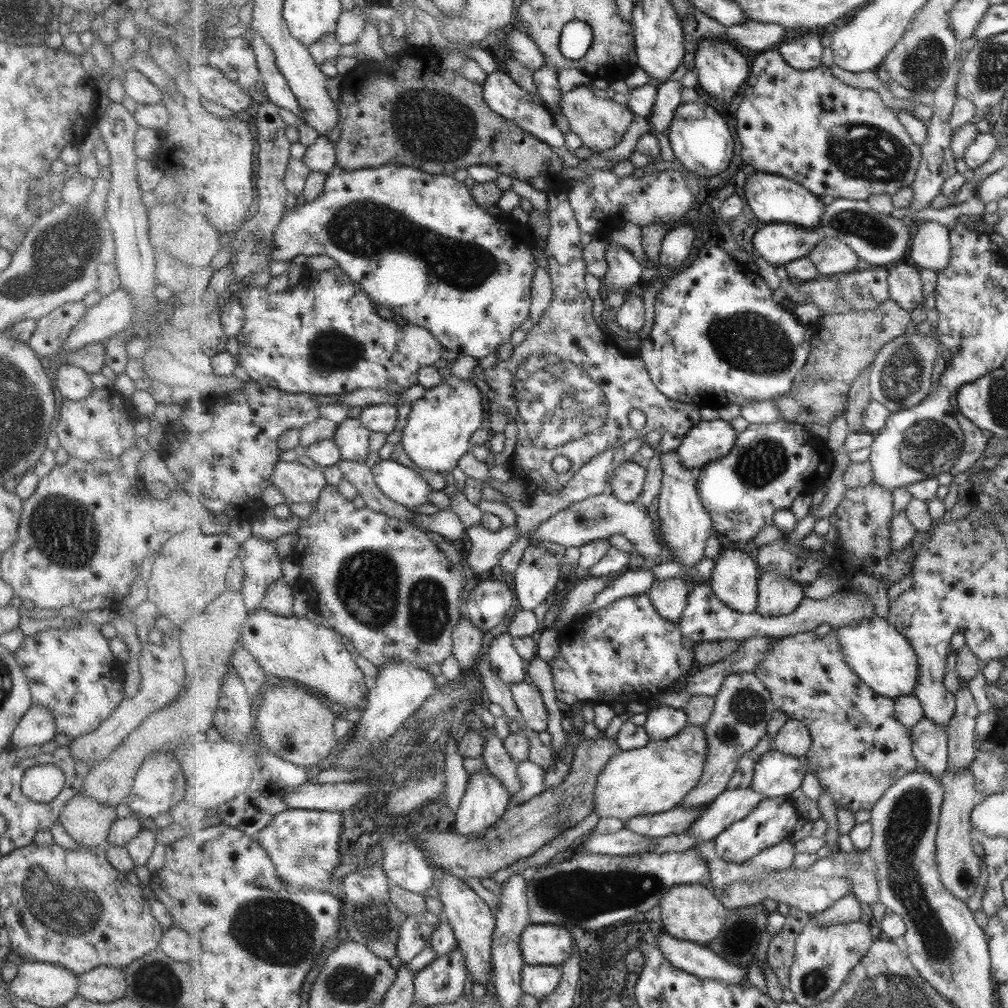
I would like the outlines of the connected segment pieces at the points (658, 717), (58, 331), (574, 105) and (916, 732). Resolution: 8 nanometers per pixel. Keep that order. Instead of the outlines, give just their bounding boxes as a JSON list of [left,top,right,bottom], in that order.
[[644,706,689,741],[25,300,87,358],[559,86,635,152],[912,717,948,777]]

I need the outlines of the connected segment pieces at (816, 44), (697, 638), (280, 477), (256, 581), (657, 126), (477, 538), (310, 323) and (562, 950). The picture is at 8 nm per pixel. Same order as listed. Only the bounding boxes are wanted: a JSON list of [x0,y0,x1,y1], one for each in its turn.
[[778,30,823,70],[678,582,875,644],[273,461,328,504],[239,535,284,612],[648,80,683,134],[466,524,520,580],[237,267,442,396],[520,925,575,966]]

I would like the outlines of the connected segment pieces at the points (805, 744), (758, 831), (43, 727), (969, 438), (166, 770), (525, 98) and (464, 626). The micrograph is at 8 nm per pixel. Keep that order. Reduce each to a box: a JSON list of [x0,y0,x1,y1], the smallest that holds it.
[[774,720,813,758],[715,795,800,864],[10,705,55,749],[950,398,990,476],[122,753,185,816],[484,70,565,149],[454,618,486,670]]

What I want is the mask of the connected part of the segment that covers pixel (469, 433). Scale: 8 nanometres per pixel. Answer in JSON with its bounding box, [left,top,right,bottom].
[402,374,483,472]

